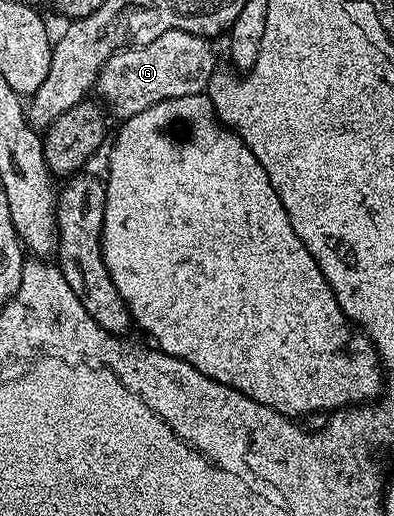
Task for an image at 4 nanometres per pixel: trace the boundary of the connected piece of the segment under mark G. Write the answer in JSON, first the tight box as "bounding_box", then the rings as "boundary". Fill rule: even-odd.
{"bounding_box":[97,29,216,119],"boundary":[[[169,29],[164,31],[164,35],[160,35],[160,39],[152,39],[152,43],[131,45],[129,49],[122,49],[108,58],[98,73],[97,100],[105,106],[111,118],[125,119],[140,111],[148,111],[148,107],[152,107],[164,99],[180,99],[180,95],[196,95],[203,92],[216,72],[214,49],[210,45],[213,44],[207,38],[195,33]]]}

